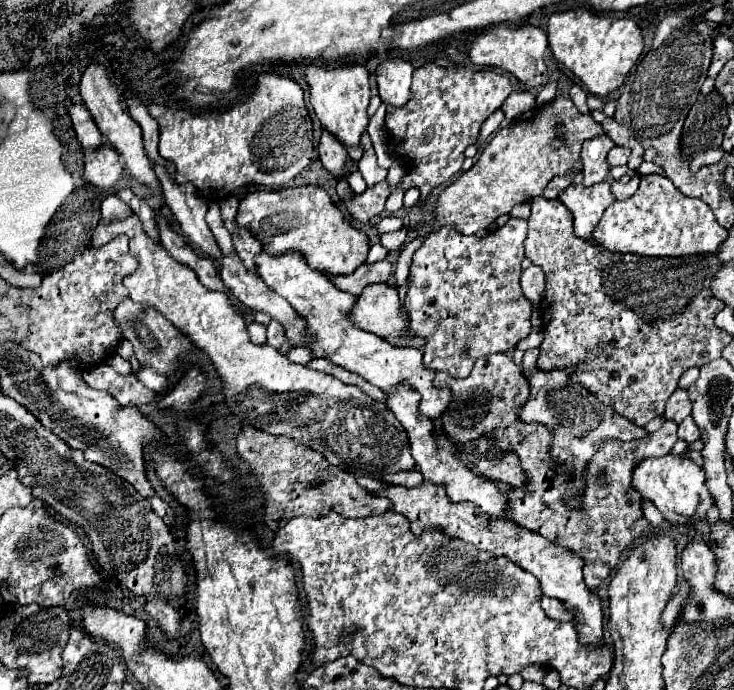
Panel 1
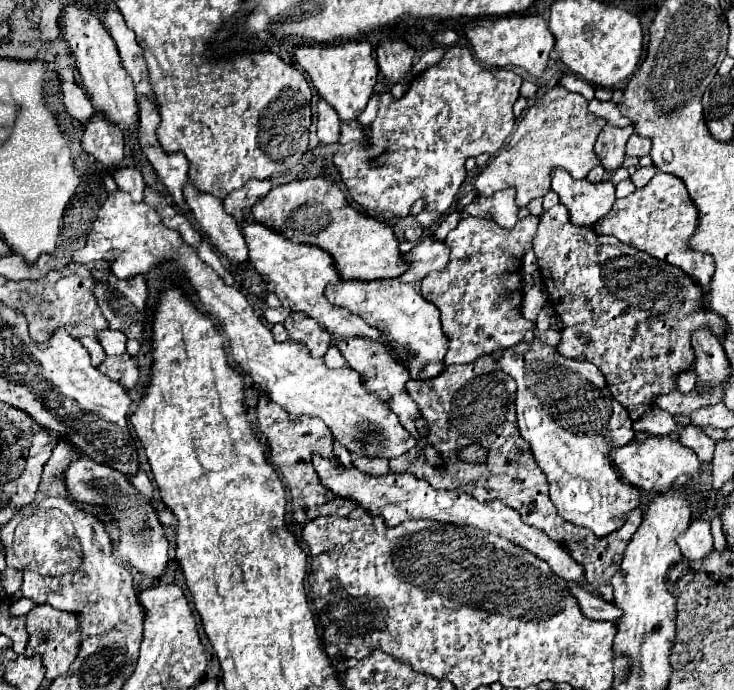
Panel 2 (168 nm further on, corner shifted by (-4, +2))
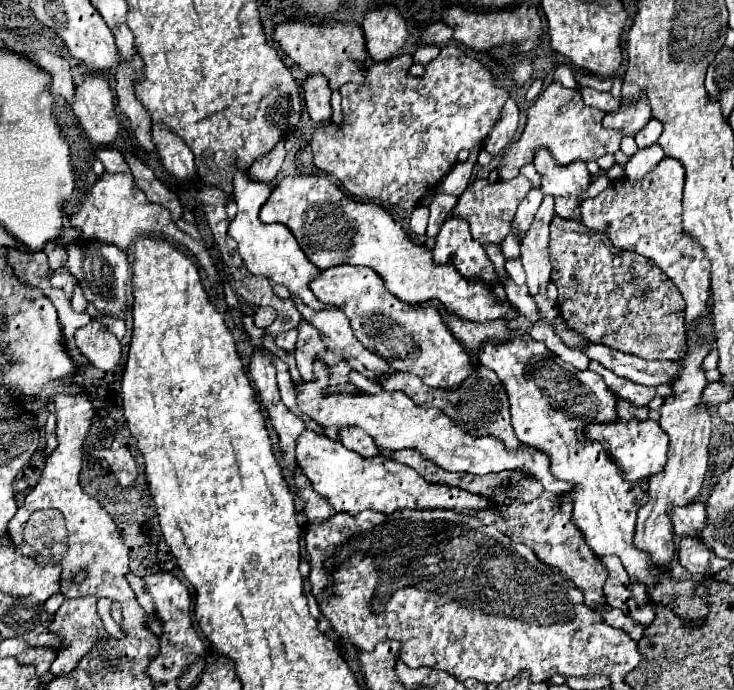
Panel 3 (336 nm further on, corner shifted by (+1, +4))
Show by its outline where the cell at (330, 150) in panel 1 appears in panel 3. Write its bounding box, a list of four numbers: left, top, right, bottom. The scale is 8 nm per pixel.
[303,75,331,125]

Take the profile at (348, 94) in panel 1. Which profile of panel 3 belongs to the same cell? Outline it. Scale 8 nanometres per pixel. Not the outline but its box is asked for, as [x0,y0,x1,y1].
[273,17,367,91]

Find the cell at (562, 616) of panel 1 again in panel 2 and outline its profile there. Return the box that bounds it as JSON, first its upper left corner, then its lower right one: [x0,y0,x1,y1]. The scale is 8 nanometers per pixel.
[570,587,622,621]

